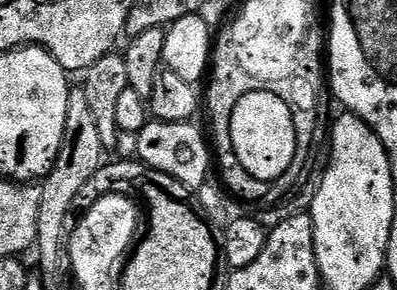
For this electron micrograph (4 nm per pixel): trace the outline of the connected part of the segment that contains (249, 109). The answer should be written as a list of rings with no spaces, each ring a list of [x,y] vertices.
[[[257,91],[245,95],[237,107],[233,107],[231,120],[232,145],[236,157],[249,171],[249,175],[272,183],[293,163],[294,153],[299,151],[299,139],[295,135],[295,116],[281,98],[272,93]]]

